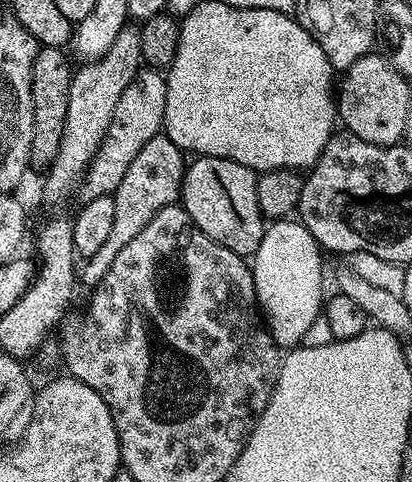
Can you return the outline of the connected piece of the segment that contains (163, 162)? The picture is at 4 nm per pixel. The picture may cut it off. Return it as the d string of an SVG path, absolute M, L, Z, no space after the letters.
M160 134L149 138L149 142L145 142L145 146L141 150L141 154L137 154L137 158L133 158L133 163L129 165L129 170L125 174L125 178L121 178L121 186L117 186L115 191L115 205L113 206L113 227L107 235L105 243L97 249L97 254L86 257L84 266L81 268L81 284L87 287L87 290L94 289L95 285L101 282L101 278L105 276L109 270L109 266L113 266L113 258L117 258L117 254L121 254L121 250L125 250L125 246L129 246L129 242L133 242L133 238L137 238L137 234L141 234L141 230L145 230L145 226L149 226L149 222L161 211L165 206L176 203L183 195L183 173L185 171L185 153L183 149L178 148L166 134Z

